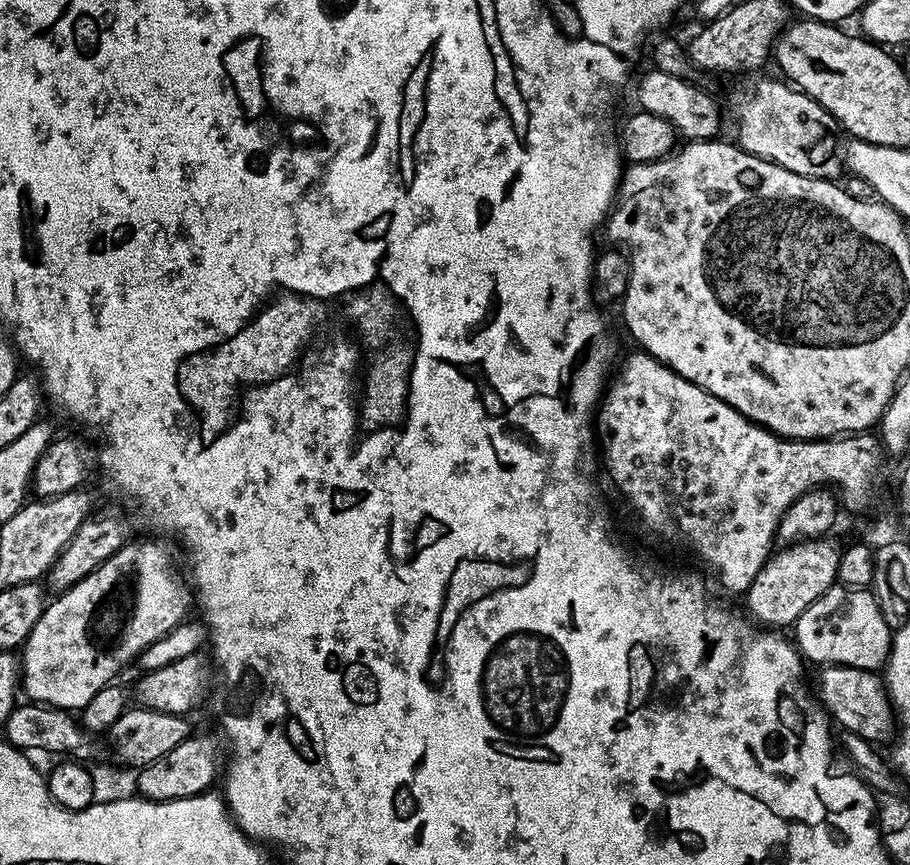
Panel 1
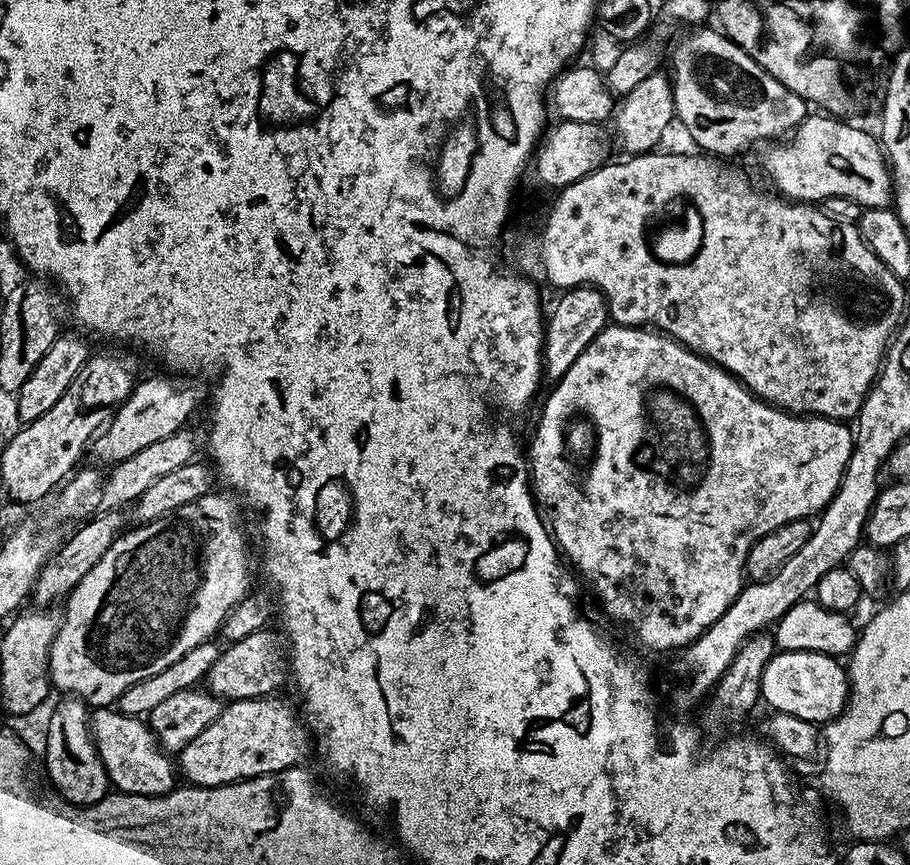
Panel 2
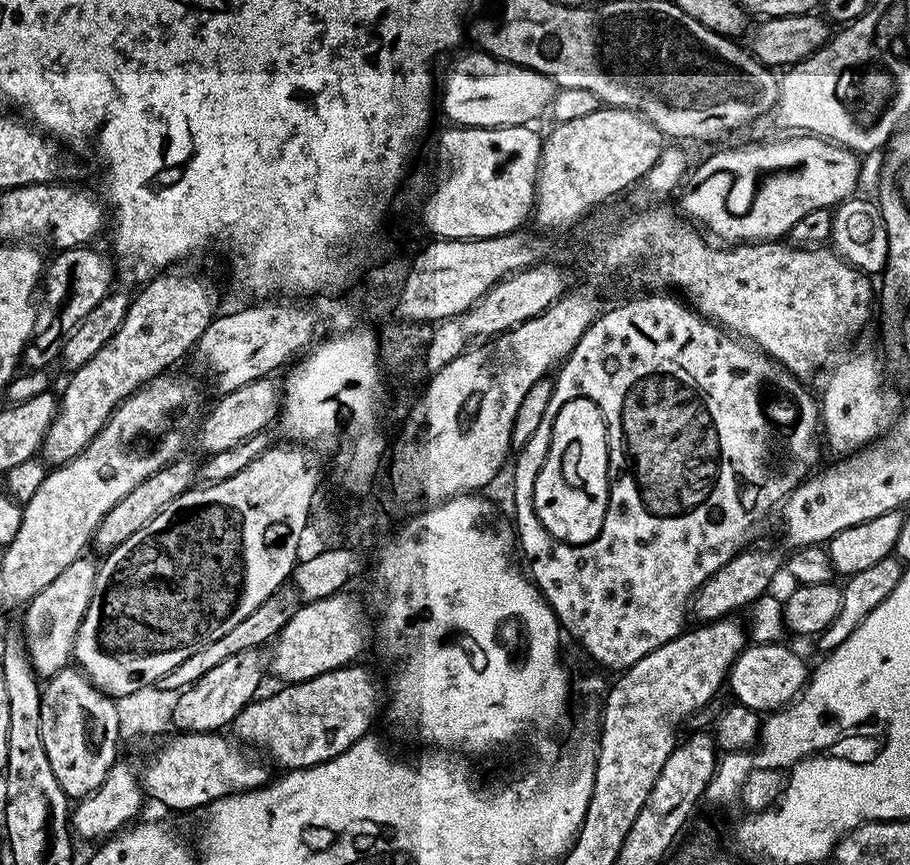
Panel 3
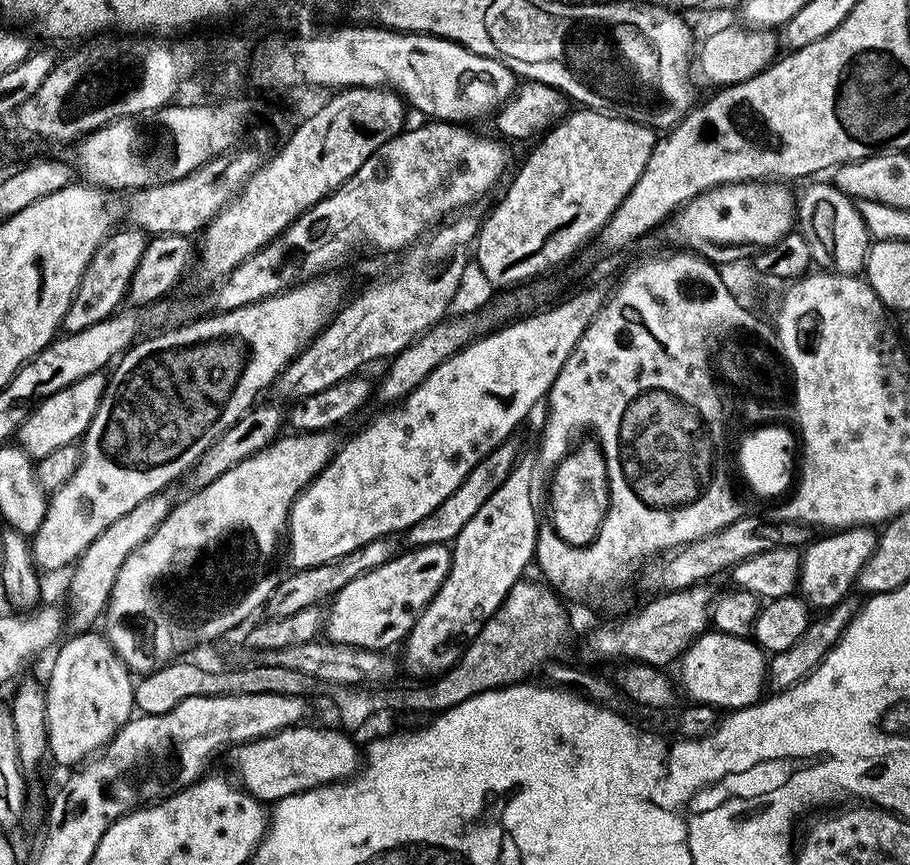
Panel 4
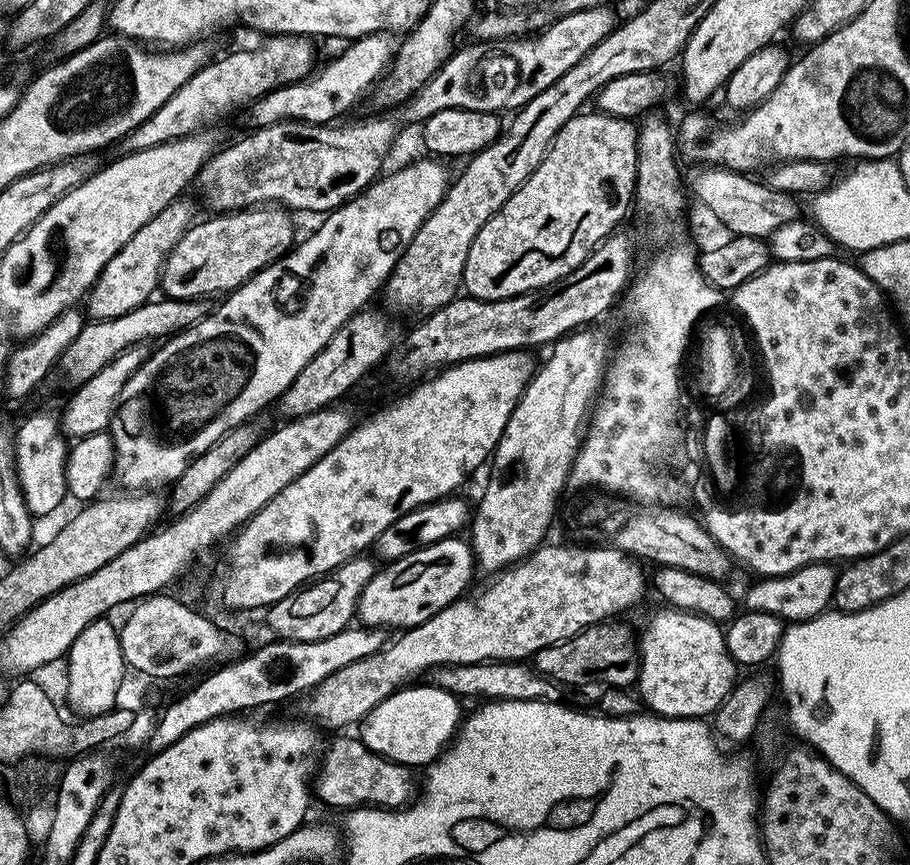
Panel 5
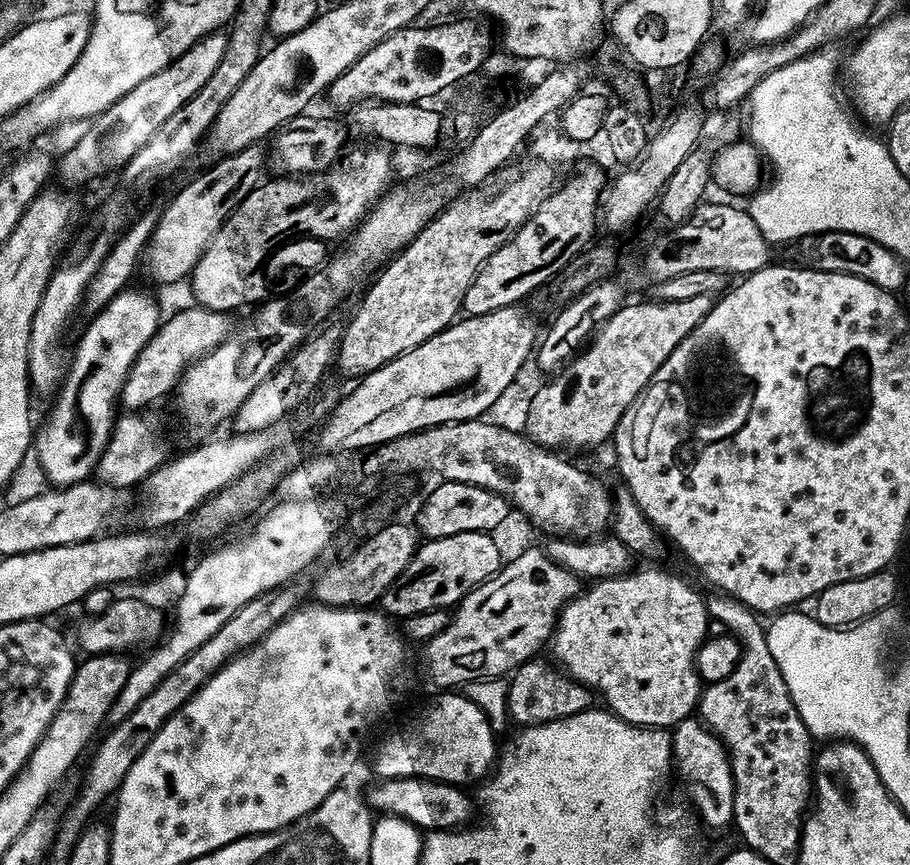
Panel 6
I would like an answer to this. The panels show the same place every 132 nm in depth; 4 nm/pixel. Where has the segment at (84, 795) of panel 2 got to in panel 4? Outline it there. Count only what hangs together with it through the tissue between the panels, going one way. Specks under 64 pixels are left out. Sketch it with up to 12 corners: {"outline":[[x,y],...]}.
{"outline":[[103,633],[57,647],[49,755],[76,766],[134,714],[134,680]]}

